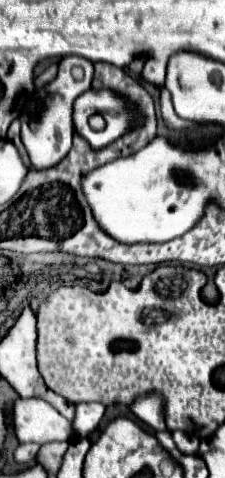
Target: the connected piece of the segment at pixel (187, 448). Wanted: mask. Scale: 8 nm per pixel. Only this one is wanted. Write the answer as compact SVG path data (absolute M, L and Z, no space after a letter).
M174 430L172 436L174 436L174 442L176 442L176 446L178 446L180 452L184 452L184 454L196 454L196 446L200 442L196 434L188 434L188 432Z

